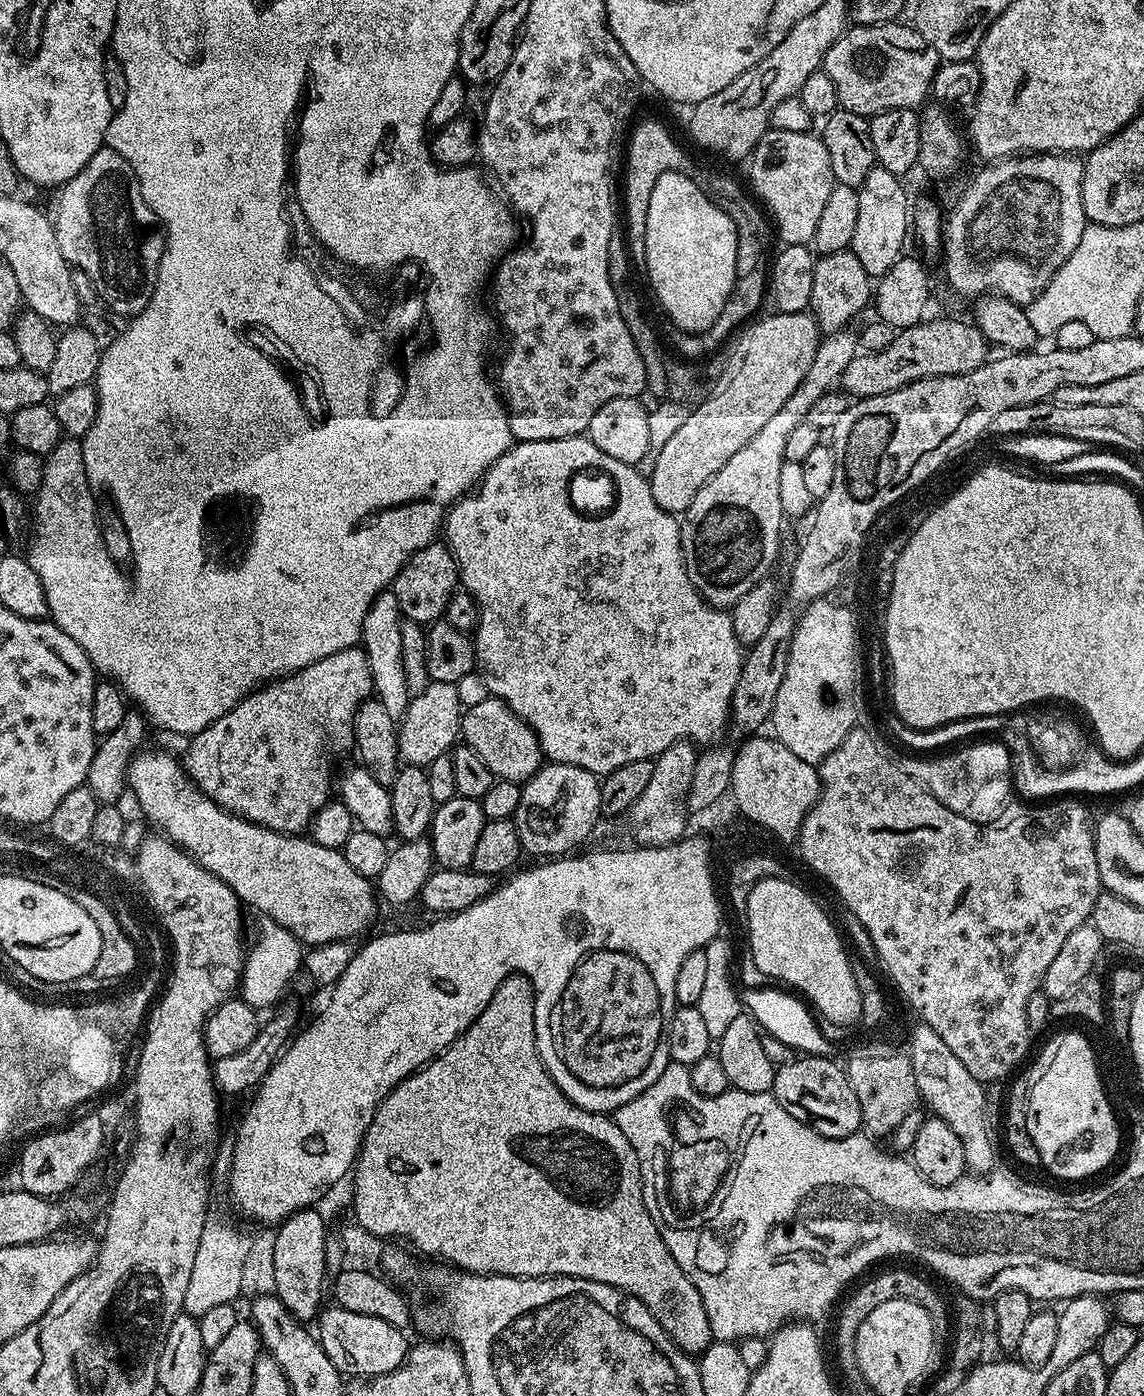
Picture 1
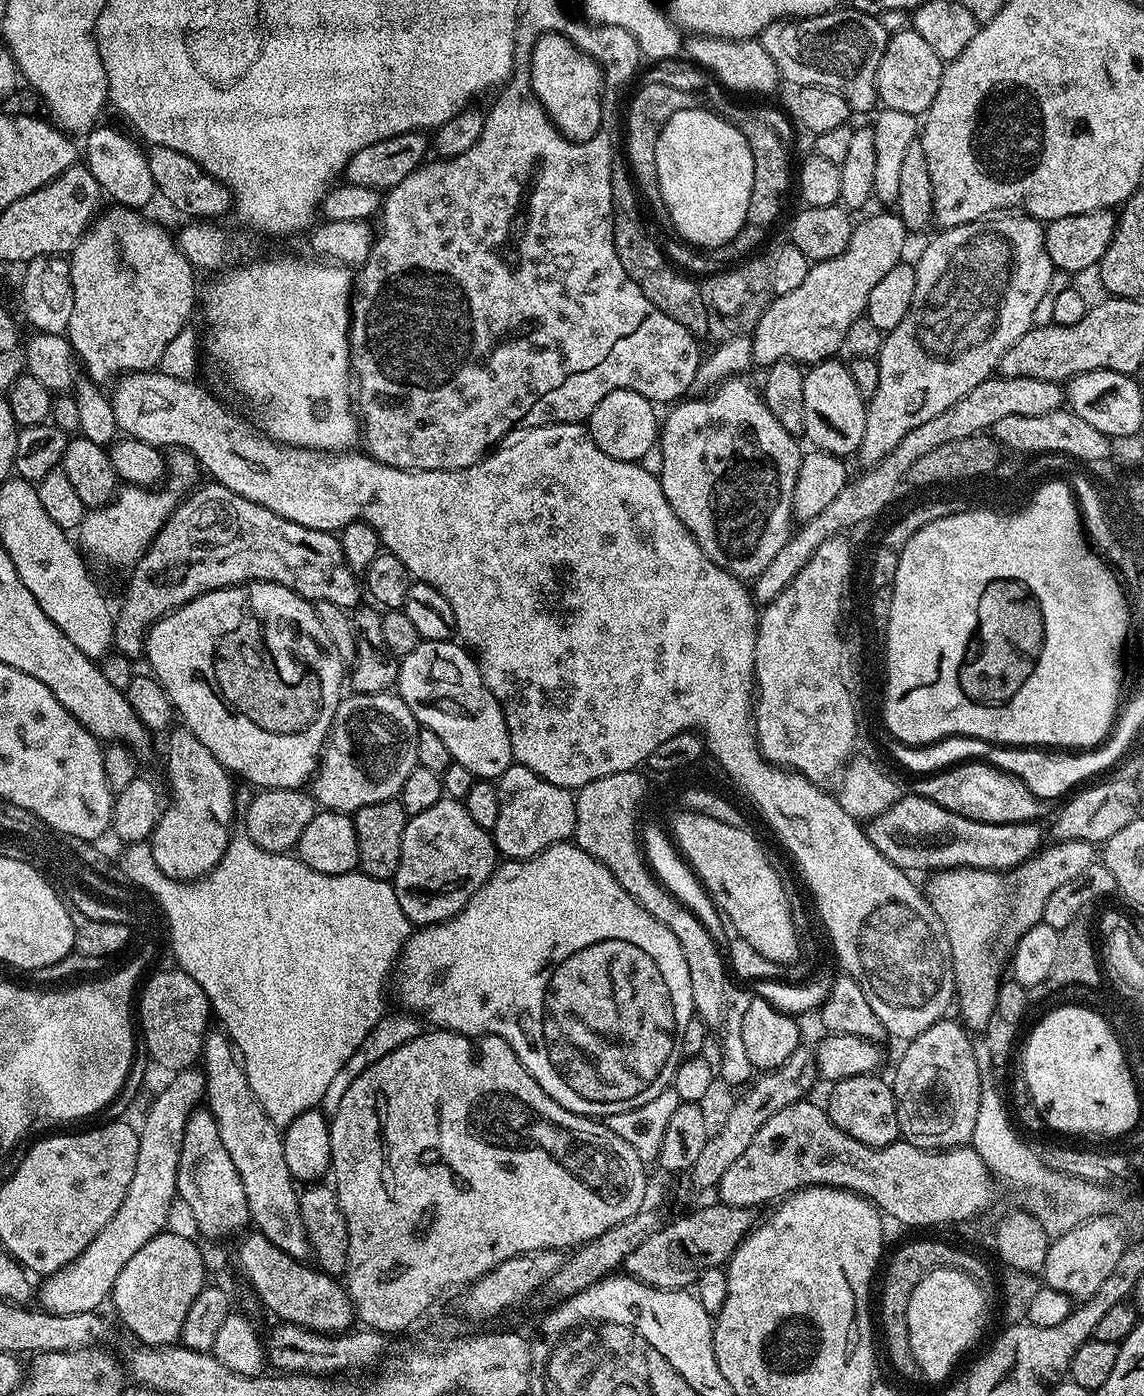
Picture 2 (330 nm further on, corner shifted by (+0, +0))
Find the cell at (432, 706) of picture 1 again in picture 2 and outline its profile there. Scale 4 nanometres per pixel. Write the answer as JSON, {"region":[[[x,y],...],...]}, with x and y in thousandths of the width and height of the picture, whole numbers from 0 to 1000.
{"region":[[[345,495],[302,498],[287,521],[280,547],[271,559],[273,572],[288,582],[310,583],[316,577],[349,571],[355,554],[365,549],[367,523],[358,506]]]}

